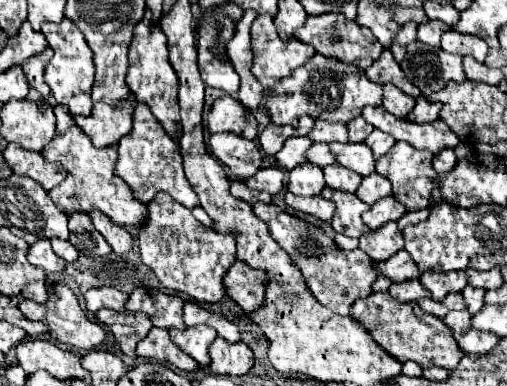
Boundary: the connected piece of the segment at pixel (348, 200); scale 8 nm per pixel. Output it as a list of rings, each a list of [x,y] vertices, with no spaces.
[[[329,186],[321,192],[327,200],[335,202],[335,214],[333,214],[333,230],[339,234],[345,234],[349,238],[359,238],[365,232],[365,222],[361,220],[361,214],[369,208],[365,202],[361,202],[355,194],[331,190]]]

